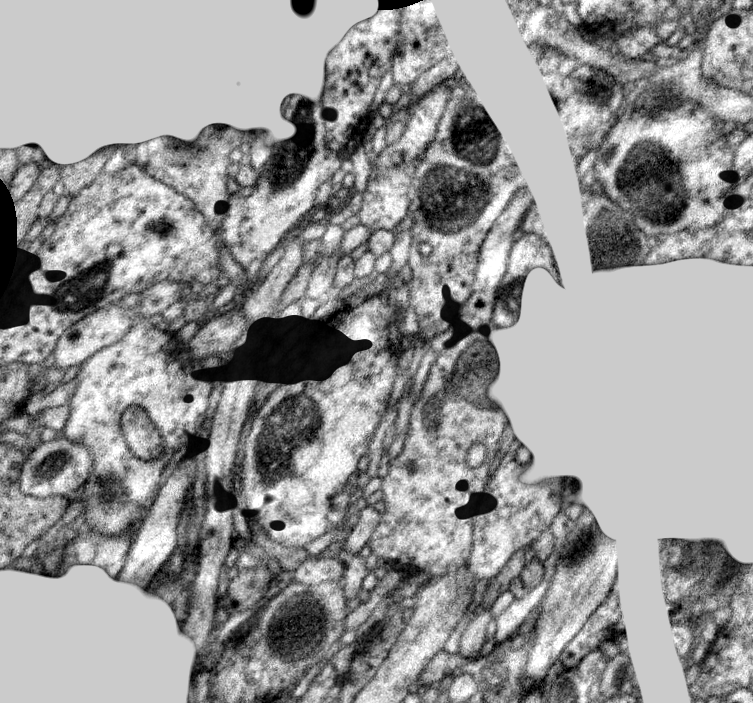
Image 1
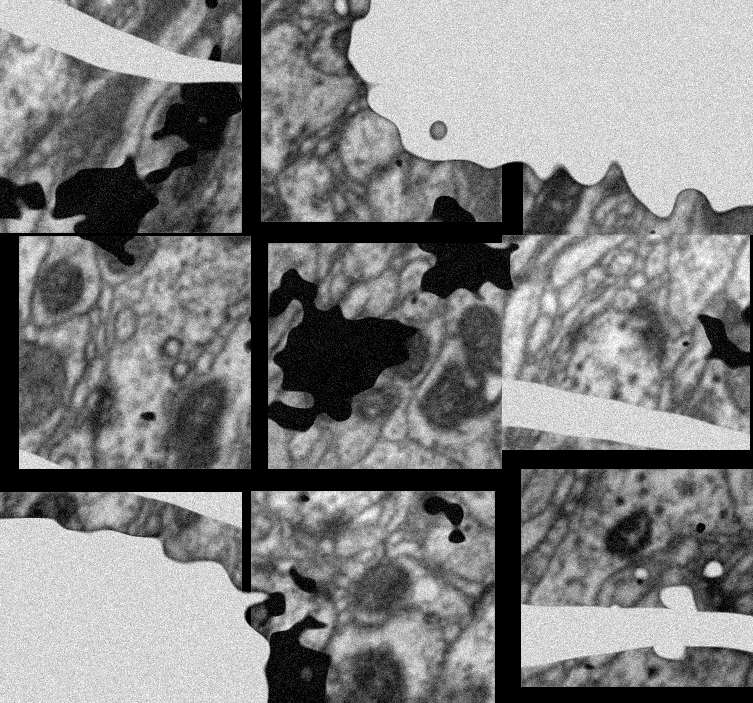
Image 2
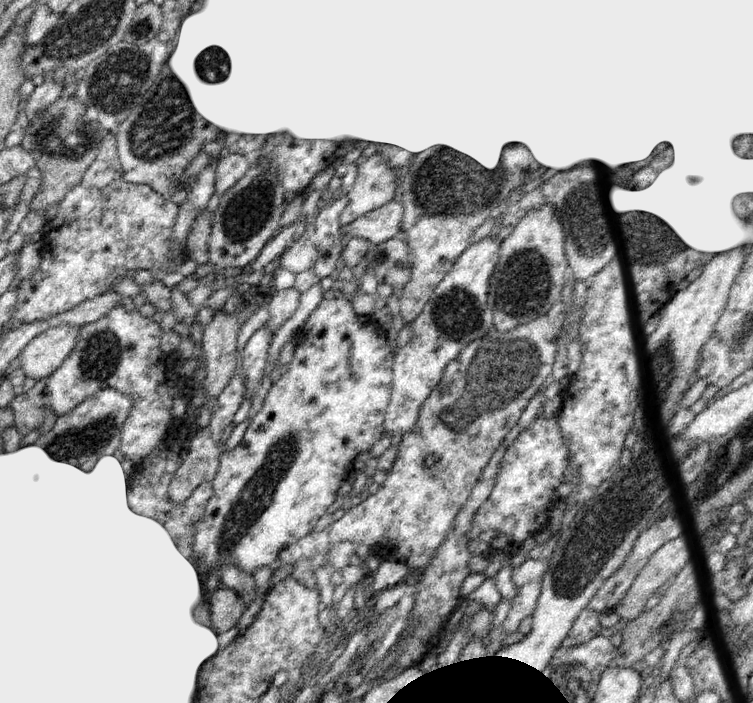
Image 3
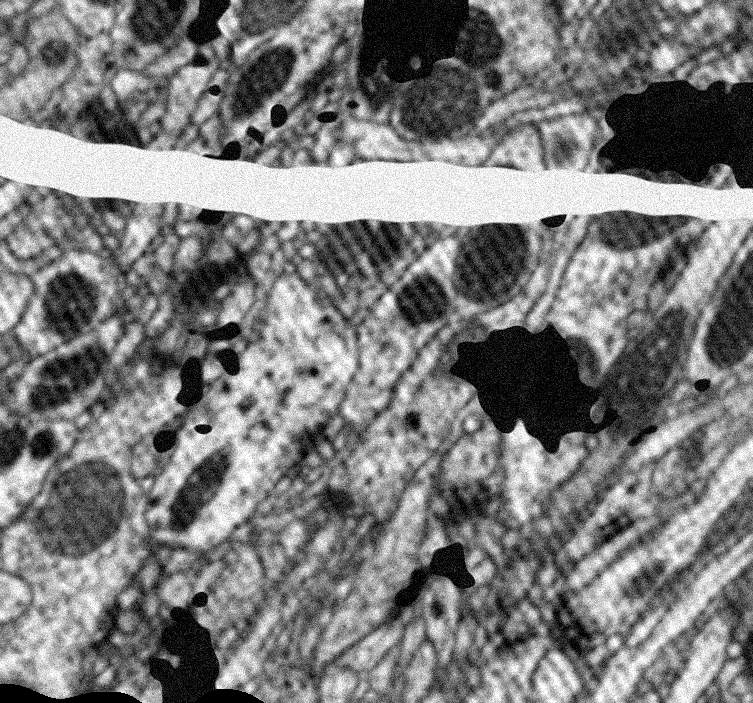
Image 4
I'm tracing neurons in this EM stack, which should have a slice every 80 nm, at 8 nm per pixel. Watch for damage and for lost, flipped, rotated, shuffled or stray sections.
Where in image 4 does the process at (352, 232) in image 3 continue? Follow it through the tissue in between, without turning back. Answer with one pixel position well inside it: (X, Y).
(372, 142)

